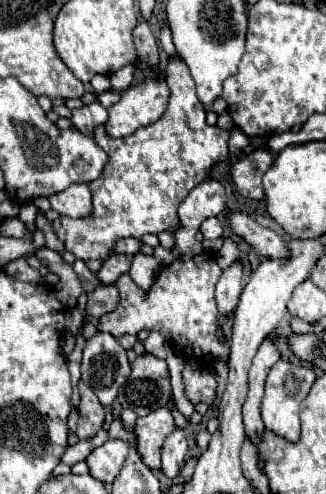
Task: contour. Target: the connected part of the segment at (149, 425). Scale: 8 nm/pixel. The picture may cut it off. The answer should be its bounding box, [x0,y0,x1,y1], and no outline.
[135,408,175,470]

